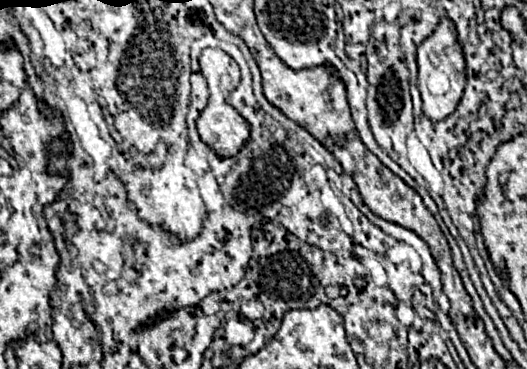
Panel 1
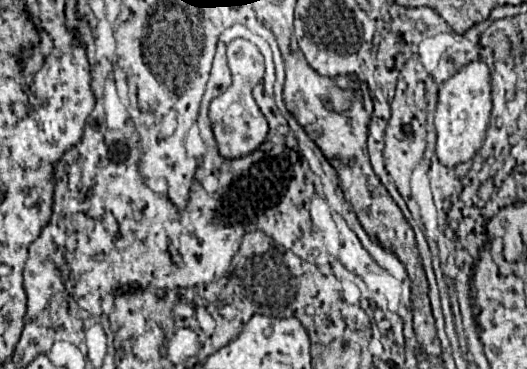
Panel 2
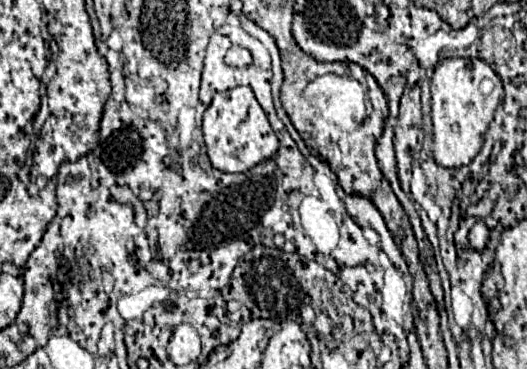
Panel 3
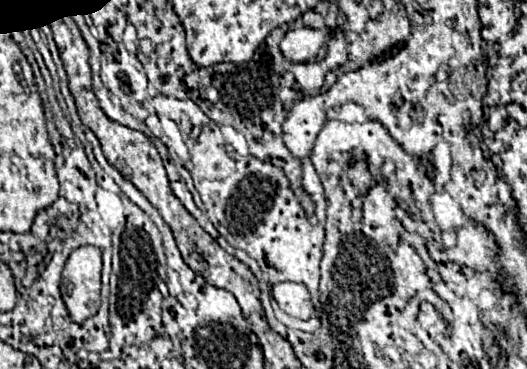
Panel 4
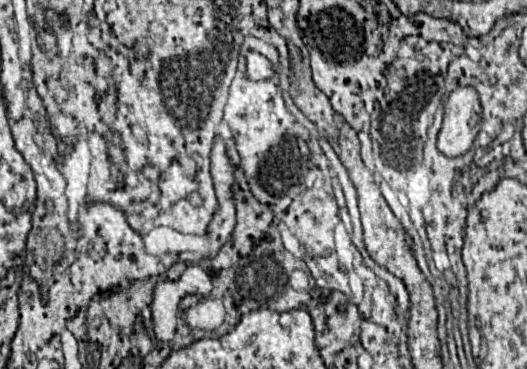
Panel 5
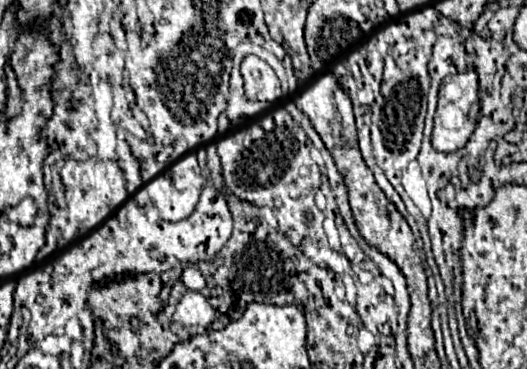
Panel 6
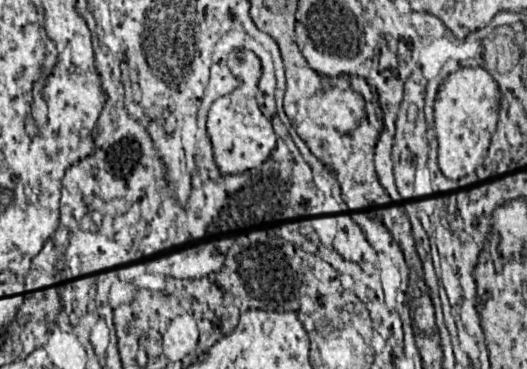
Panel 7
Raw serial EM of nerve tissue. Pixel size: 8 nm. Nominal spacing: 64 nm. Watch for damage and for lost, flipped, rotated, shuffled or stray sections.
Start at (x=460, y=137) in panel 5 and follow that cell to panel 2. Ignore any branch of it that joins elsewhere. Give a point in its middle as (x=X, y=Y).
(x=463, y=111)

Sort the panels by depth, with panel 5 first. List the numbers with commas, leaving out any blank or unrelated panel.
5, 4, 6, 1, 2, 7, 3

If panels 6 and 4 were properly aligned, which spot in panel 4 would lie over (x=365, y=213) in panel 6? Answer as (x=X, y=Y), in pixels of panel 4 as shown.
(x=149, y=164)

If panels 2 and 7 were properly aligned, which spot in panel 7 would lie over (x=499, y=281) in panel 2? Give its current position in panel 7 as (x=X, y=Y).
(x=495, y=269)

